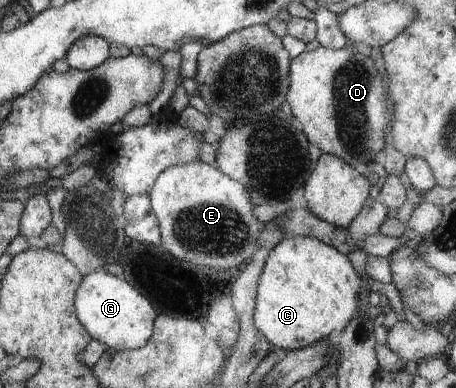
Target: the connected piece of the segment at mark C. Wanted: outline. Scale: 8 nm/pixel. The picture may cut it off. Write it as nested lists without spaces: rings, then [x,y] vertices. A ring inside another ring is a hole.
[[[286,236],[270,252],[258,278],[254,326],[277,349],[293,351],[306,348],[317,340],[328,338],[335,330],[342,332],[354,320],[362,306],[361,288],[361,276],[352,268],[347,255],[337,247],[306,236]]]

